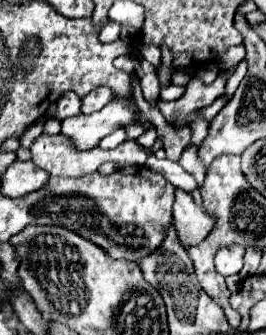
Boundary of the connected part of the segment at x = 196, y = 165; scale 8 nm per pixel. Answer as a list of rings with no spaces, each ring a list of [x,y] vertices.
[[[190,144],[182,153],[181,158],[179,160],[179,164],[183,167],[183,169],[191,174],[199,188],[203,185],[205,180],[205,176],[207,173],[206,169],[202,168],[201,161],[197,158],[197,147],[193,144]]]

